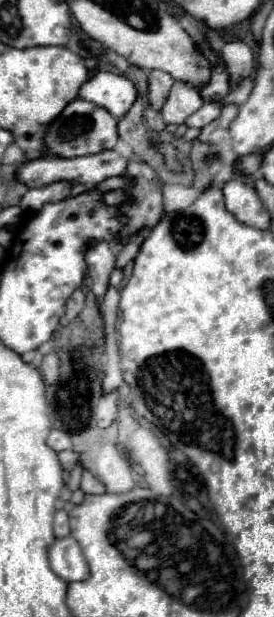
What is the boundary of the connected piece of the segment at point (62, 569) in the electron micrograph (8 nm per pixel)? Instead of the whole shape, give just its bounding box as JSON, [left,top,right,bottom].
[49,537,89,583]

